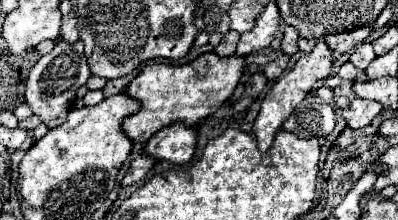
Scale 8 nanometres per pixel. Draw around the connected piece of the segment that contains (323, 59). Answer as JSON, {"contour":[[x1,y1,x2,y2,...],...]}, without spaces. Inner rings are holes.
{"contour":[[321,40,321,42,317,42,317,46,313,48,313,52,305,54,303,58,299,58,297,64,295,64,291,70,287,70,287,72,271,86,271,90,267,92,267,96,265,96,263,102,261,102,259,116,257,116,255,124,253,124,253,136,255,136,261,152,267,152,267,150,269,150,275,134,281,130,281,124,289,118,289,114,295,110,295,106,317,86,317,82,331,76,331,68,333,68,331,50,329,50,327,44]]}

